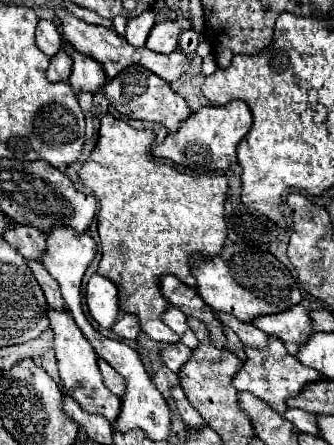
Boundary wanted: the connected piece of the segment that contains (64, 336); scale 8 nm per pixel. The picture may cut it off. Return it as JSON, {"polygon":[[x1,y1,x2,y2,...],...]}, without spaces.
{"polygon":[[49,310,47,312,49,322,51,322,51,330,55,332,55,354,57,354,57,362,59,362,59,372,61,372,61,380,63,380,63,388,67,390,67,394,71,398,75,398,79,402,79,406,91,414,101,414,105,416,109,422,113,422,121,410,121,398,111,394,105,386,103,386,103,378,97,366,97,356,91,348,91,344,87,342,87,338,83,338,81,330,77,328,77,324,73,322,69,312,55,312]]}

